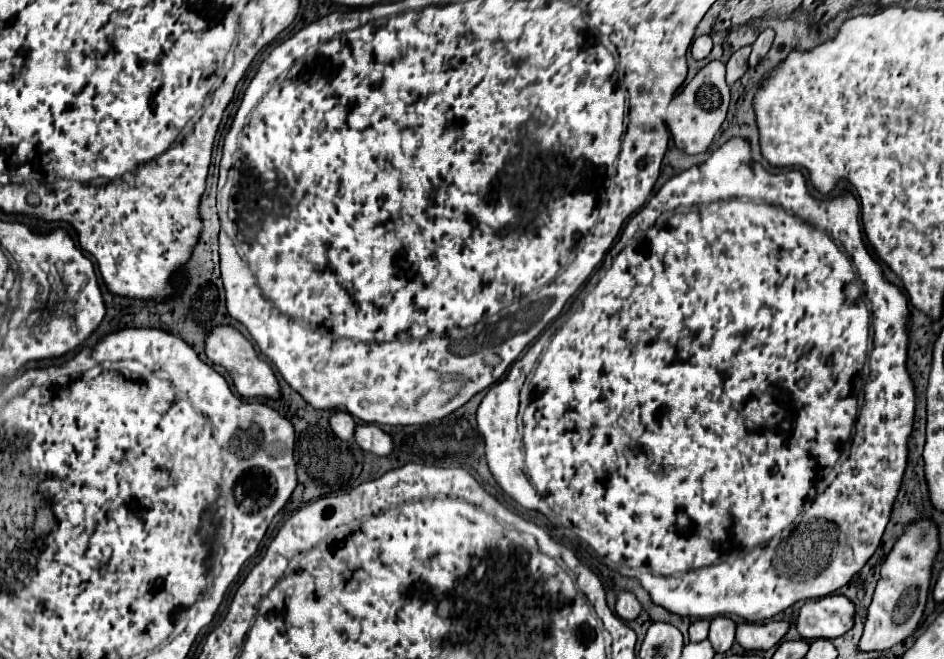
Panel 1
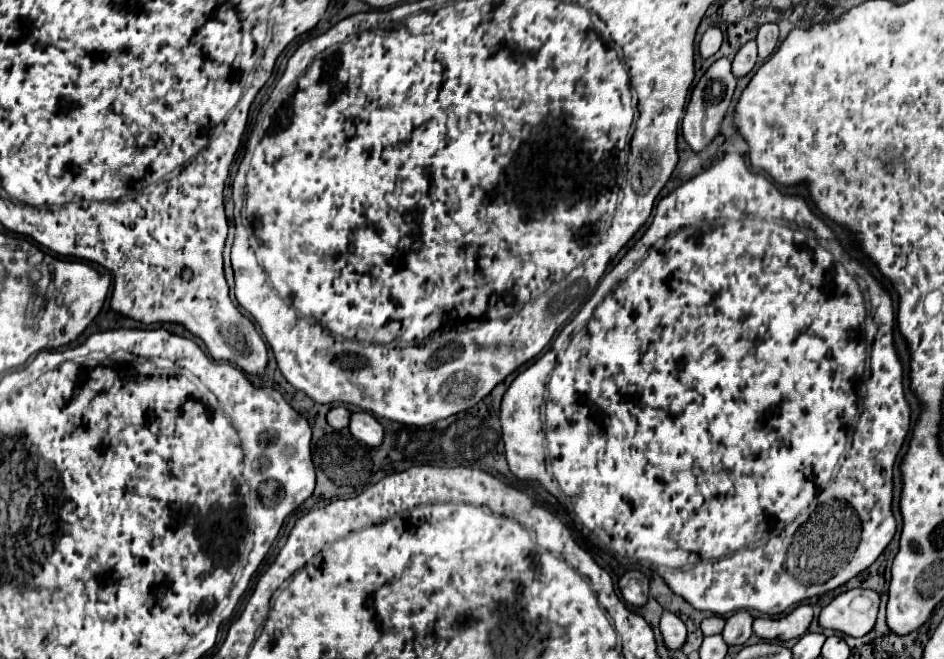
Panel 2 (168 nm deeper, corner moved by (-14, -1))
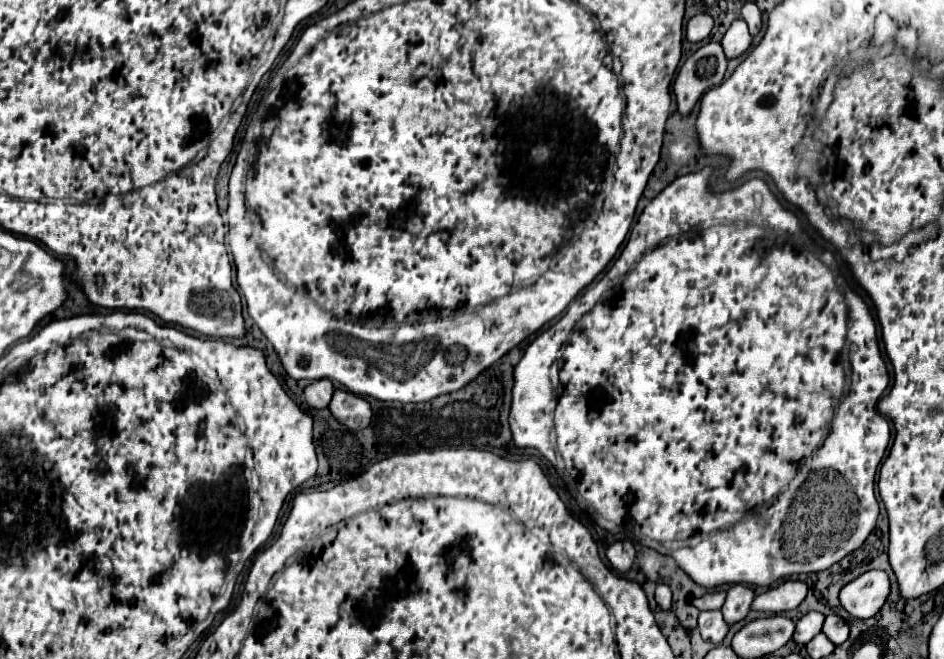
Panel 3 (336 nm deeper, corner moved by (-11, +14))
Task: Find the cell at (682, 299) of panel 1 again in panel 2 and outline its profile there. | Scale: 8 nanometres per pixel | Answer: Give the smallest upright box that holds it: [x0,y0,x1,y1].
[500,153,912,617]

